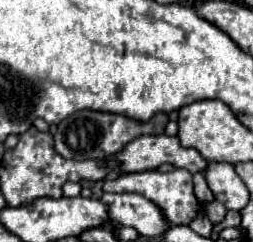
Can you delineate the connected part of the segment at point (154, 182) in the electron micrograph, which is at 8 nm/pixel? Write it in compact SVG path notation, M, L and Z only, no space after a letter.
M175 168L171 172L145 170L145 172L137 172L137 174L121 174L115 180L105 180L103 190L105 192L137 192L137 194L145 196L147 200L151 200L153 204L157 204L171 224L189 224L191 218L195 218L197 208L199 208L199 202L193 194L191 172L183 170L183 168Z

